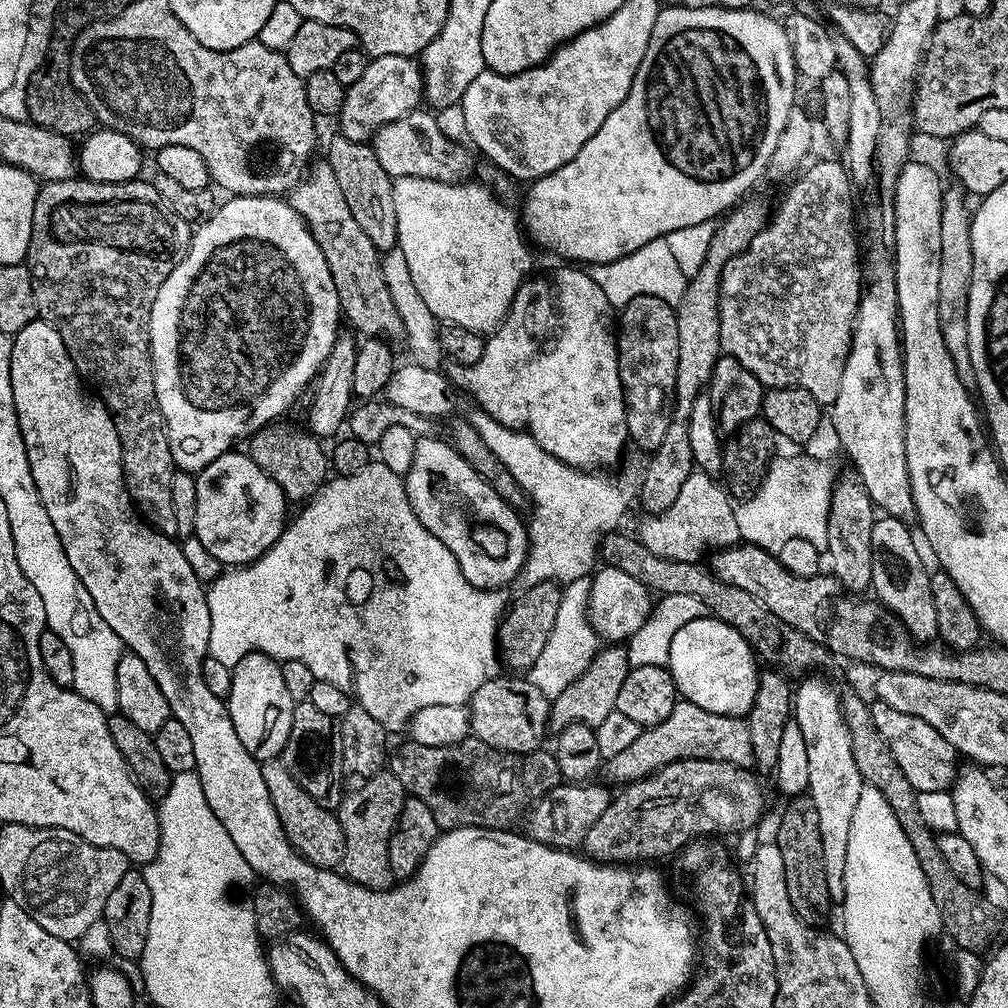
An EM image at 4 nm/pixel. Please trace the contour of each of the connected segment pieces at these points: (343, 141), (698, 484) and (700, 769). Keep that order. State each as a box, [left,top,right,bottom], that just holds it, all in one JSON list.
[[326,135,398,252],[639,470,741,564],[582,760,764,866]]

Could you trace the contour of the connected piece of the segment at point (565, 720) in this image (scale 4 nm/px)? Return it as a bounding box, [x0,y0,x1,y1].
[548,646,629,730]

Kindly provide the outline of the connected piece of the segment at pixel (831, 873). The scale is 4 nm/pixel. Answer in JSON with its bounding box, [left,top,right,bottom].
[794,674,866,902]

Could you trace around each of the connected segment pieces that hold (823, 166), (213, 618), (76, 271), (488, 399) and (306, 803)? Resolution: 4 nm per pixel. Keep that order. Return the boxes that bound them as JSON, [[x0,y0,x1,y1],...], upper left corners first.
[[720,160,862,406],[207,462,506,730],[26,178,193,537],[463,266,629,470],[262,759,344,870]]

